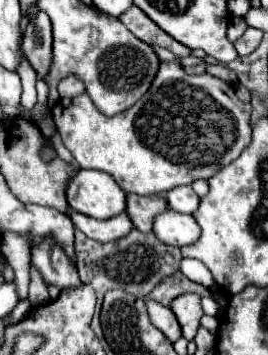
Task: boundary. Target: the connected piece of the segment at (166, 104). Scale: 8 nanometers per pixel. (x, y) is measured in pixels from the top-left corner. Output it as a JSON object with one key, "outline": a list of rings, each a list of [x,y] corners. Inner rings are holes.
{"outline":[[[177,61],[161,63],[159,73],[149,91],[127,111],[113,117],[105,117],[93,105],[87,93],[75,99],[61,99],[53,107],[53,119],[61,133],[63,145],[73,153],[81,169],[99,169],[109,173],[125,193],[137,195],[159,195],[179,185],[191,185],[195,179],[209,179],[233,159],[251,141],[251,103],[243,103],[235,95],[235,87],[229,83],[203,73],[187,75]]]}

